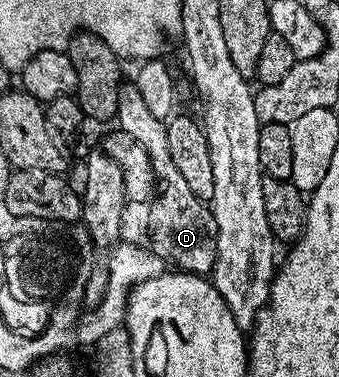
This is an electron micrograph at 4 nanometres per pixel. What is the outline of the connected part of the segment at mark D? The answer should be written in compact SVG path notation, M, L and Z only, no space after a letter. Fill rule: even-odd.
M121 82L114 123L119 130L142 141L142 149L146 149L146 157L150 157L150 165L156 174L156 194L147 208L147 242L151 250L177 271L207 276L216 260L216 233L212 225L212 212L205 200L190 193L190 185L186 185L182 173L178 173L178 168L170 157L170 145L166 142L165 120L150 113L135 82Z

